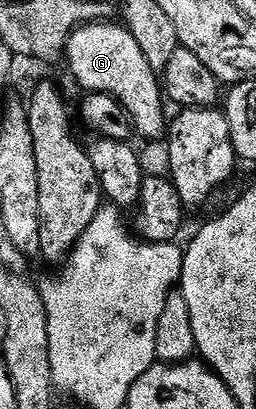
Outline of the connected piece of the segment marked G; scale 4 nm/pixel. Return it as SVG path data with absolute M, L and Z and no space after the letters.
M93 23L90 27L78 26L69 37L69 71L77 78L79 86L86 87L86 92L109 95L117 100L117 104L129 116L132 130L136 134L138 131L145 139L157 139L167 131L167 103L163 98L158 72L153 71L151 65L147 65L147 57L143 57L143 49L139 49L135 37L131 37L131 33L126 31L124 26L116 26L101 23Z

